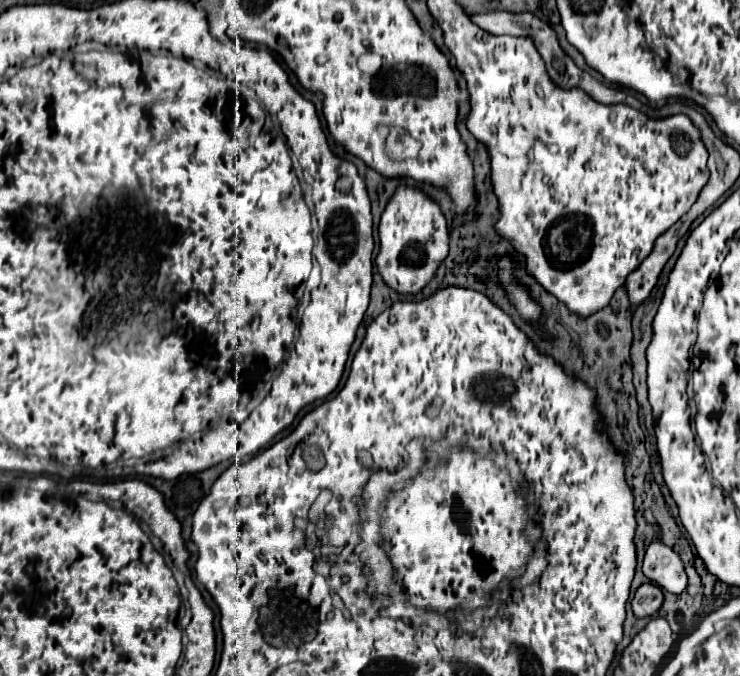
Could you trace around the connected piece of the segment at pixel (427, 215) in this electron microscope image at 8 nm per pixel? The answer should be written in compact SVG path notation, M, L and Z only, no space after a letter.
M402 184L394 190L380 218L380 254L376 268L384 282L400 294L420 292L436 274L440 262L448 256L448 226L440 206L420 188Z

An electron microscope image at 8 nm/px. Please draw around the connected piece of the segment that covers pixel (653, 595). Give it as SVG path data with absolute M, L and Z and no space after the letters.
M642 584L632 600L632 610L636 616L644 618L644 616L654 616L660 606L664 602L664 594L662 588L656 584Z

